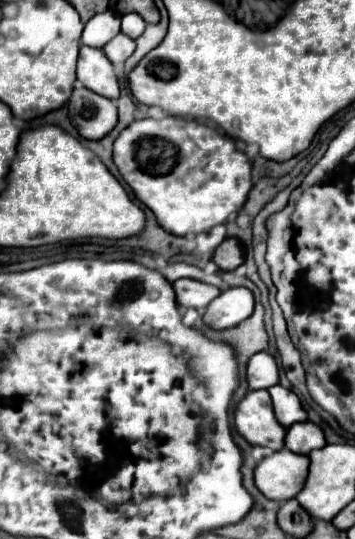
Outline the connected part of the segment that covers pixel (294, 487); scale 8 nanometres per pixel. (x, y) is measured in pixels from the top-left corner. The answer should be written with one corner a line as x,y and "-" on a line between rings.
282,449
258,463
254,469
254,481
268,499
288,501
302,491
308,477
308,467
308,457
300,457
296,453
288,453
288,449

